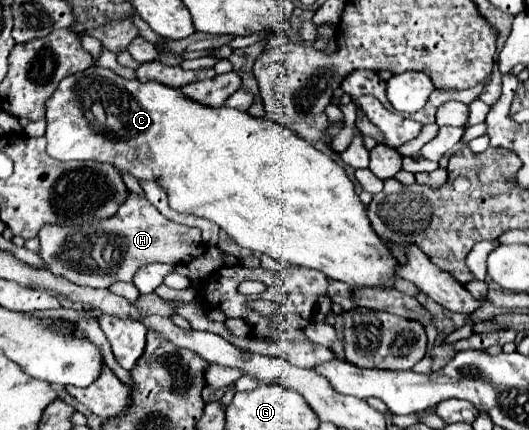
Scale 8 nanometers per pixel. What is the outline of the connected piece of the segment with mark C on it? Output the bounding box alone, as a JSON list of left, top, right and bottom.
[46,67,398,287]

